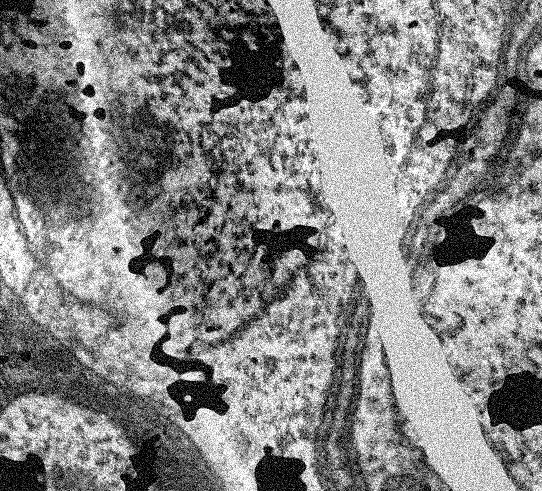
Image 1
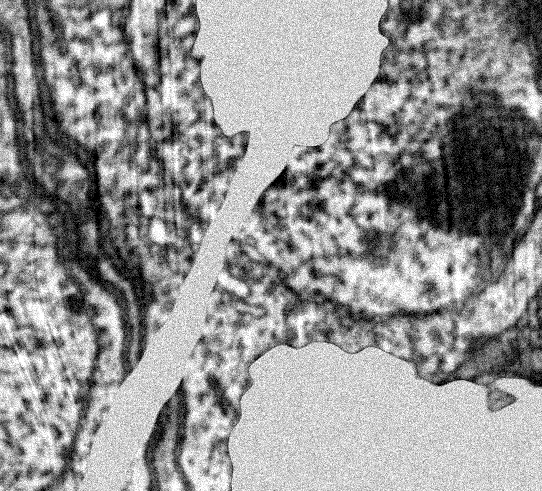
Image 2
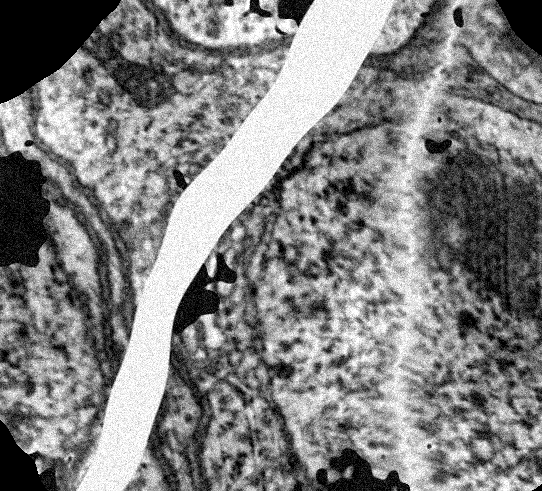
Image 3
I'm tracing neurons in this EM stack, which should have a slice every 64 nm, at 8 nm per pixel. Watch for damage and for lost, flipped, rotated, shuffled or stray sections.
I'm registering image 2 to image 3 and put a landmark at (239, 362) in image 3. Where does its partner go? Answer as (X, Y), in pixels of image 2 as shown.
(147, 173)

